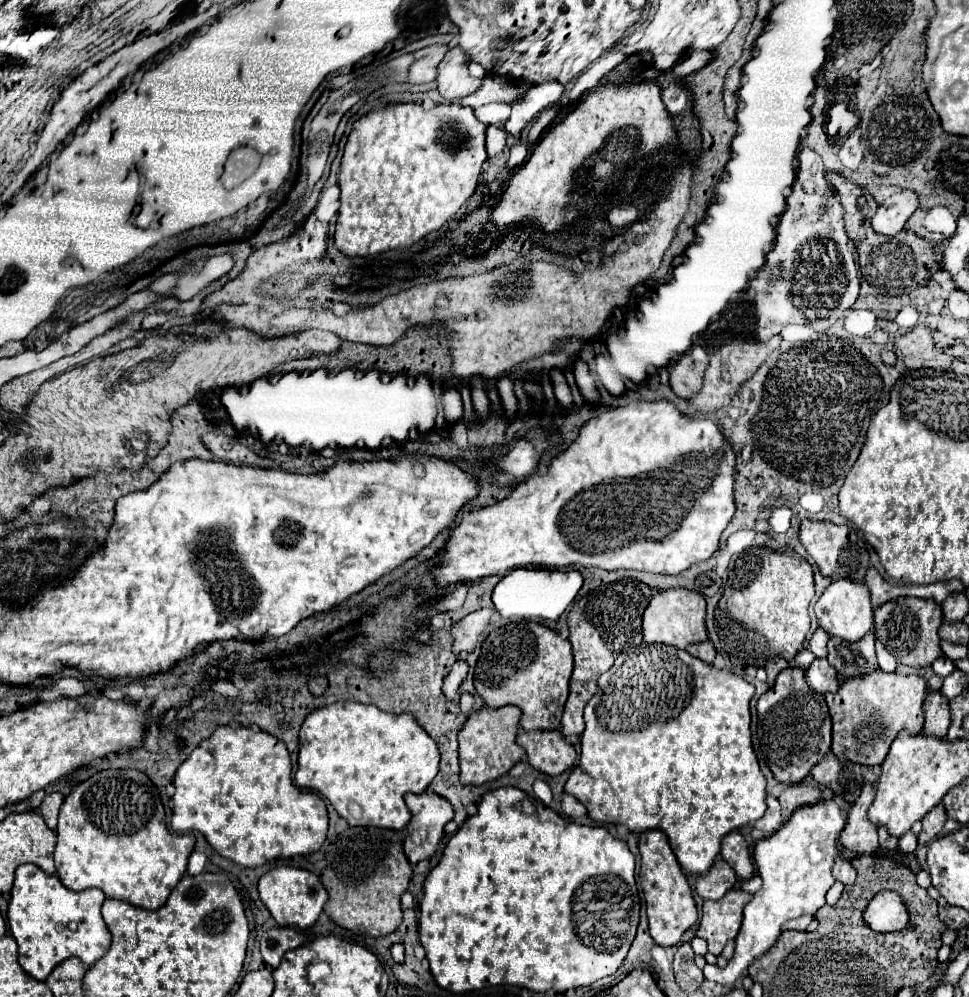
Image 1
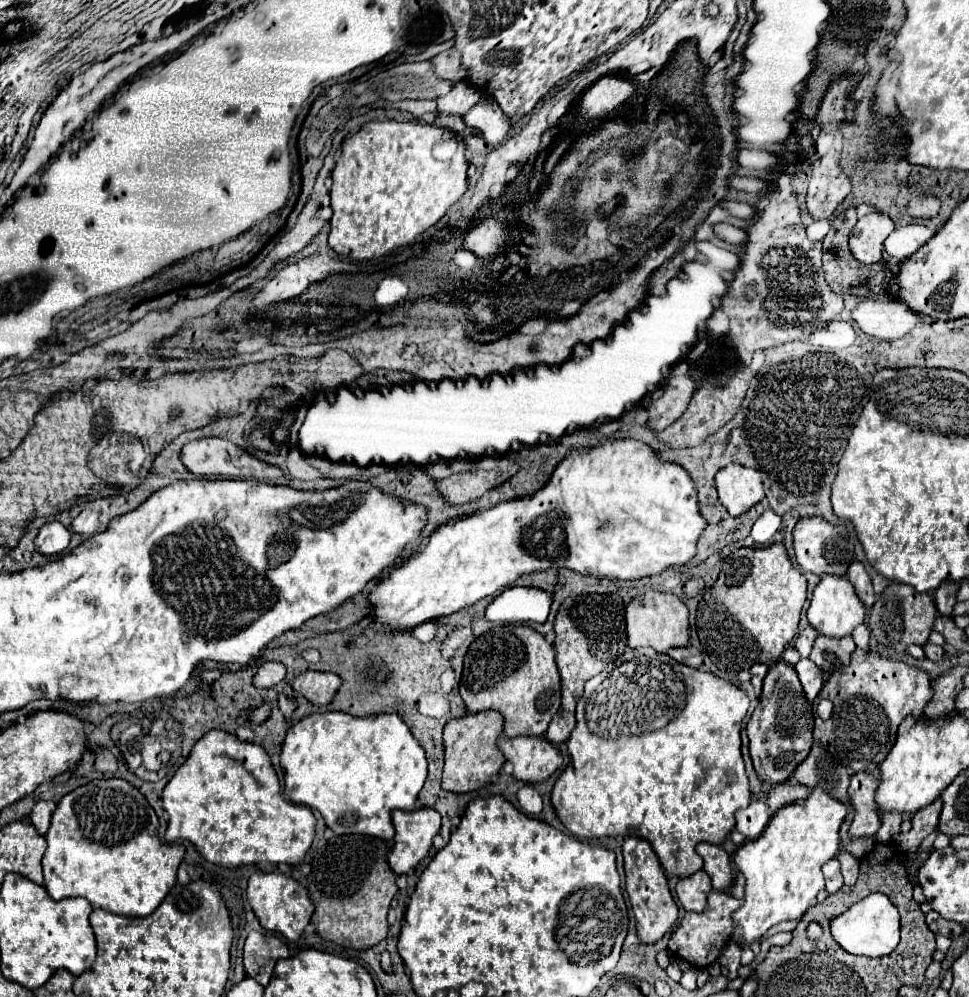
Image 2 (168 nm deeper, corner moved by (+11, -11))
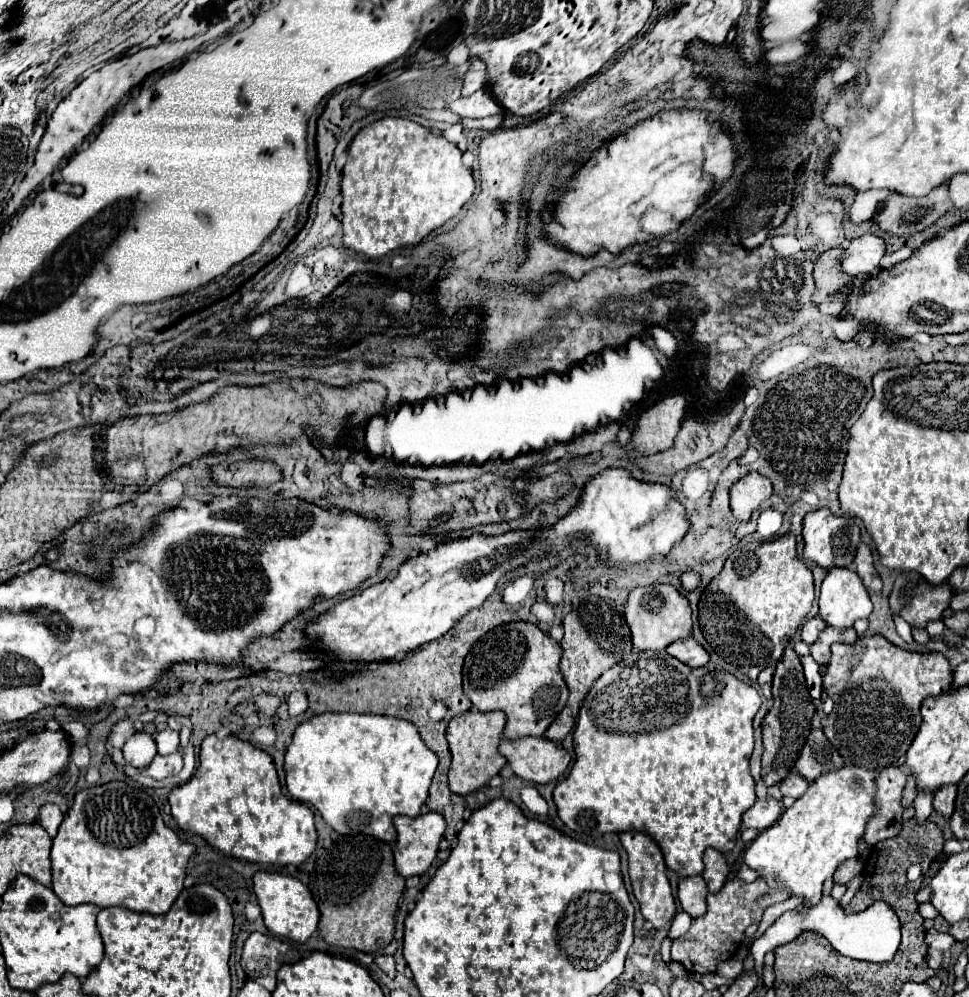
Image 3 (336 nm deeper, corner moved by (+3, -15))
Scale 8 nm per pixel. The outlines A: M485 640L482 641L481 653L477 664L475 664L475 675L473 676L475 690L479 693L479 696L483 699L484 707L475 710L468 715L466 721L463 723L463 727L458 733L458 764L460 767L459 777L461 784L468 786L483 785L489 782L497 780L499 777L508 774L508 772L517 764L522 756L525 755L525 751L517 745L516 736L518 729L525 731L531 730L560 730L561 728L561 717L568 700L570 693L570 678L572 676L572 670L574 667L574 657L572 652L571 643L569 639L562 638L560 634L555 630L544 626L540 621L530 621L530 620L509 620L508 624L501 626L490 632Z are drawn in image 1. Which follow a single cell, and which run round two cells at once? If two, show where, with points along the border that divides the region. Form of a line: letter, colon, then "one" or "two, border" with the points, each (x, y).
A: two, border (484, 705), (486, 704), (489, 707), (507, 704), (516, 705), (521, 712), (519, 727)

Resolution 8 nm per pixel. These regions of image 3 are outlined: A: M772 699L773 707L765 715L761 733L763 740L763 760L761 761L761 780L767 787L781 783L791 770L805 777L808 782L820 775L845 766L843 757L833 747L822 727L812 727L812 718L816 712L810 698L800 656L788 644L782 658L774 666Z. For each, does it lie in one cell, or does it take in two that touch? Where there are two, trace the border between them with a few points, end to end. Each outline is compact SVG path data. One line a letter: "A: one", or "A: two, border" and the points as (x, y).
A: two, border (812, 727), (793, 763), (793, 769)

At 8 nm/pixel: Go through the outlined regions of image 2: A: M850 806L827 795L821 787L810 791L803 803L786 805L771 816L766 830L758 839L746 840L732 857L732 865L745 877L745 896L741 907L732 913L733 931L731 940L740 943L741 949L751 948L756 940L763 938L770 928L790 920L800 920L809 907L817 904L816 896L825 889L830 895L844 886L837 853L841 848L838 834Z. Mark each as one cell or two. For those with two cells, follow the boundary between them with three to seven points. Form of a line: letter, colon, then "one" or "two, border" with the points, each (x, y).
A: two, border (836, 856), (834, 855), (820, 869), (824, 877), (825, 888)

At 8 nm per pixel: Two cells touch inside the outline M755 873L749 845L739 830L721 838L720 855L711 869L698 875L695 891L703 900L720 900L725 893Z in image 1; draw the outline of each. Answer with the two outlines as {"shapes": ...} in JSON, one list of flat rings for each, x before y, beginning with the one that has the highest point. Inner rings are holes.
{"shapes":[[[734,830,721,838,720,855,735,871,739,881,753,877,755,867,751,849,739,830]],[[721,855,715,859,711,869,706,873,698,875,695,891,703,900,720,900,725,893,733,887,738,886,739,879,731,866,723,860]]]}

